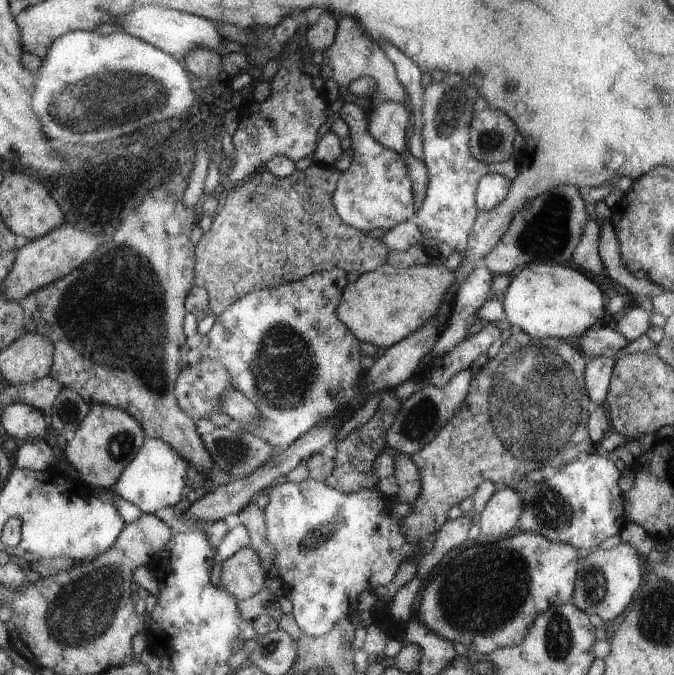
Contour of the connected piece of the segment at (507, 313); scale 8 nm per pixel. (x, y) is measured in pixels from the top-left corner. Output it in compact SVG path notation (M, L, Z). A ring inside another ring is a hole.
M535 261L522 266L510 279L499 299L504 316L525 334L538 339L551 337L570 341L590 357L613 357L629 343L622 334L604 323L607 299L581 270L552 261Z

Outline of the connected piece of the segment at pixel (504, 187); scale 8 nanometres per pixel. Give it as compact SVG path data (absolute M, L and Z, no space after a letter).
M484 174L476 184L474 203L478 211L488 211L497 206L510 189L510 180L498 174Z

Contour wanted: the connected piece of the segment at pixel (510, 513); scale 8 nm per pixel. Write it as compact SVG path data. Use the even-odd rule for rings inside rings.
M511 488L495 491L483 510L473 516L474 522L479 525L481 540L493 541L504 537L519 520L521 504L521 495Z

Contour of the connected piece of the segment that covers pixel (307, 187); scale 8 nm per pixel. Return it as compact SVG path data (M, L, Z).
M315 162L311 163L311 165L303 171L294 170L285 178L274 177L269 171L259 170L254 172L247 182L245 181L244 184L233 187L228 192L221 210L213 216L213 224L211 228L202 235L196 246L197 264L194 286L207 289L210 296L209 313L217 316L222 315L223 312L225 312L234 302L242 299L251 291L262 288L273 288L274 286L279 286L283 283L290 283L291 281L306 277L311 273L329 271L335 267L344 270L346 273L355 270L355 272L358 272L360 275L361 273L373 270L386 262L386 256L390 250L380 241L380 239L373 239L368 233L343 223L337 216L334 204L332 203L332 192L334 191L339 175L339 170L336 170L335 168L327 168L323 165L318 165Z

